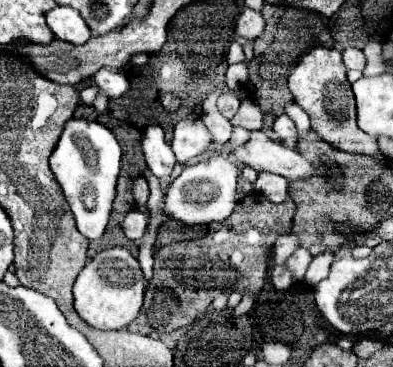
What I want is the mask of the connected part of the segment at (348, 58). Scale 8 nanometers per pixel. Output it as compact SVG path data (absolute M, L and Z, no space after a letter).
M349 48L349 50L343 50L343 62L349 70L363 70L367 60L365 60L365 54L357 48Z

